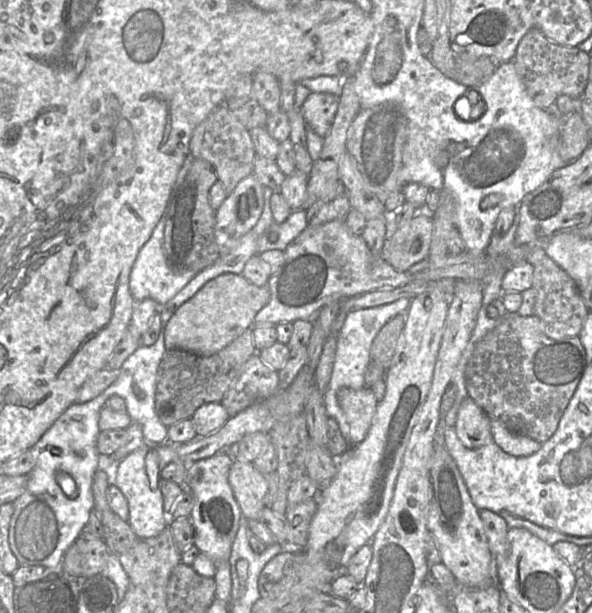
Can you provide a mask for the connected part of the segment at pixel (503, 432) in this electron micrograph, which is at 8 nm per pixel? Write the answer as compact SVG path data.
M496 420L490 421L494 443L504 452L515 457L526 457L537 452L541 444L528 437L515 434Z

